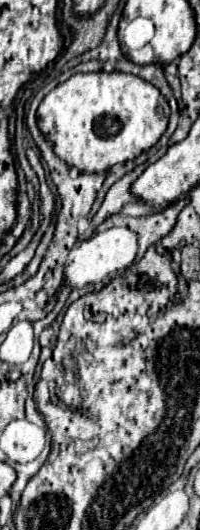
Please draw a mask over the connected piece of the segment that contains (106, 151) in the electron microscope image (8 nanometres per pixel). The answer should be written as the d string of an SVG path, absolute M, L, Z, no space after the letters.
M91 72L91 74L75 74L67 82L53 88L37 108L37 126L41 134L53 144L53 152L67 162L67 166L75 166L81 172L107 172L111 166L129 162L137 158L141 152L147 152L155 146L161 134L167 128L169 120L169 104L161 96L161 92L133 74L123 72Z

